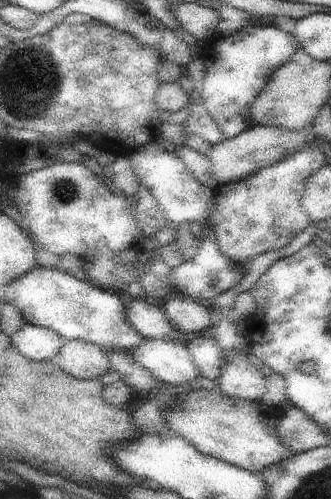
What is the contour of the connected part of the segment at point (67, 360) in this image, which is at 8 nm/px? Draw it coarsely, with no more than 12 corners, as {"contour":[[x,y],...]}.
{"contour":[[64,339],[55,362],[76,379],[111,368],[100,346]]}

